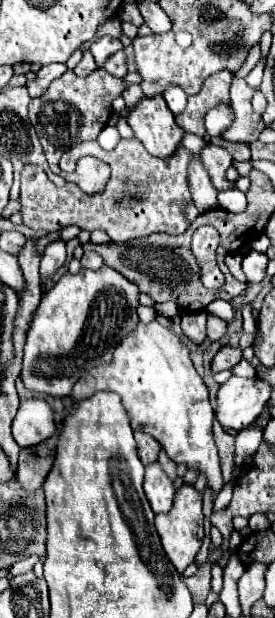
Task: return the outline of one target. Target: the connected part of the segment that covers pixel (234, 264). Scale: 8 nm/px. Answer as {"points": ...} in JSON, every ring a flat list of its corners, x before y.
{"points":[[230,253,230,255,226,255,226,265,228,265,230,273,232,273,238,281,244,281,246,277,244,277,244,273,242,273,242,269,240,269,240,263,242,263,242,253]]}

